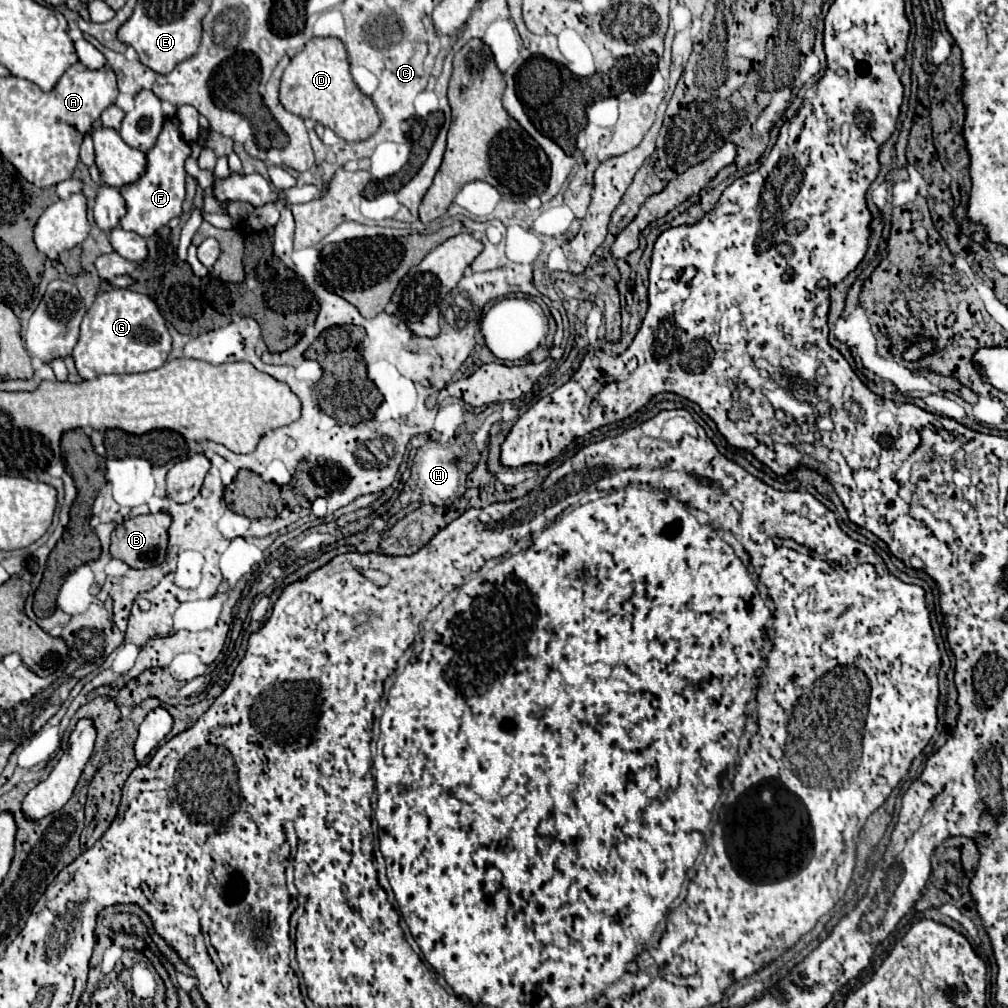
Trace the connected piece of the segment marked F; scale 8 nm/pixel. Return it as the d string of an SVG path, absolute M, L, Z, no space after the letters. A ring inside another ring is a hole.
M168 117L164 129L156 141L156 145L146 153L148 167L146 173L132 185L120 189L122 197L126 199L128 213L122 217L120 225L126 231L134 231L140 237L152 237L160 227L164 227L172 217L182 215L182 201L184 201L184 161L190 155L188 143L182 139L178 129L178 119Z

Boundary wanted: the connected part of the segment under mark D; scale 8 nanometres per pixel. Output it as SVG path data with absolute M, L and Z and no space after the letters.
M312 28L304 30L308 41L304 43L303 49L296 53L290 61L290 65L284 69L282 75L282 85L280 85L280 103L284 105L286 111L302 117L302 119L312 119L324 127L330 127L338 137L342 137L348 143L356 143L356 141L364 141L370 135L374 135L380 127L380 117L376 113L376 107L372 103L370 97L362 95L360 89L354 83L352 77L352 63L350 63L348 53L342 45L340 39L336 37L314 37Z

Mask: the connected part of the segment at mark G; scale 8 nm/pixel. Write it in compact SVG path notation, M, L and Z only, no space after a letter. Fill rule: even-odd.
M112 289L98 293L84 315L80 339L74 347L74 363L82 379L96 379L106 373L144 373L166 363L172 349L172 337L152 297Z

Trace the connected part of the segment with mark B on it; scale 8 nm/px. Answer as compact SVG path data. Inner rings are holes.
M166 511L138 515L138 517L122 521L120 525L116 525L116 529L112 533L110 555L114 559L128 563L134 569L146 569L152 565L160 565L164 561L166 549L168 549L168 527L170 527L170 523L172 523L172 517Z

